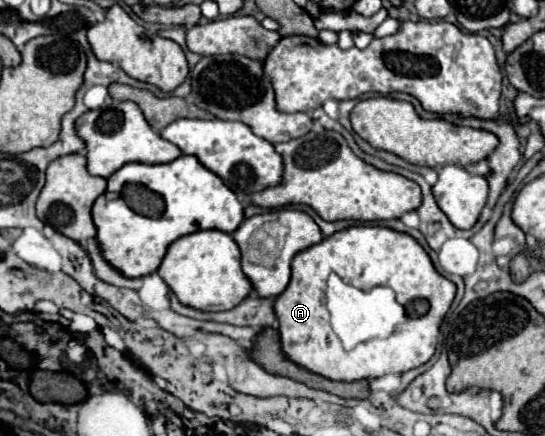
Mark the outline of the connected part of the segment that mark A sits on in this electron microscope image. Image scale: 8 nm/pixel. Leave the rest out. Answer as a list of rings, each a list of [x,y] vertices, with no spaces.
[[[350,226],[294,256],[290,284],[276,298],[274,310],[280,322],[280,336],[282,336],[282,346],[284,346],[282,350],[290,360],[294,360],[298,366],[310,372],[316,372],[324,378],[354,382],[362,378],[372,380],[386,374],[406,372],[406,370],[426,364],[436,352],[440,324],[446,312],[450,310],[454,296],[456,296],[456,284],[446,280],[442,274],[438,274],[428,252],[410,234],[396,232],[386,226]]]

